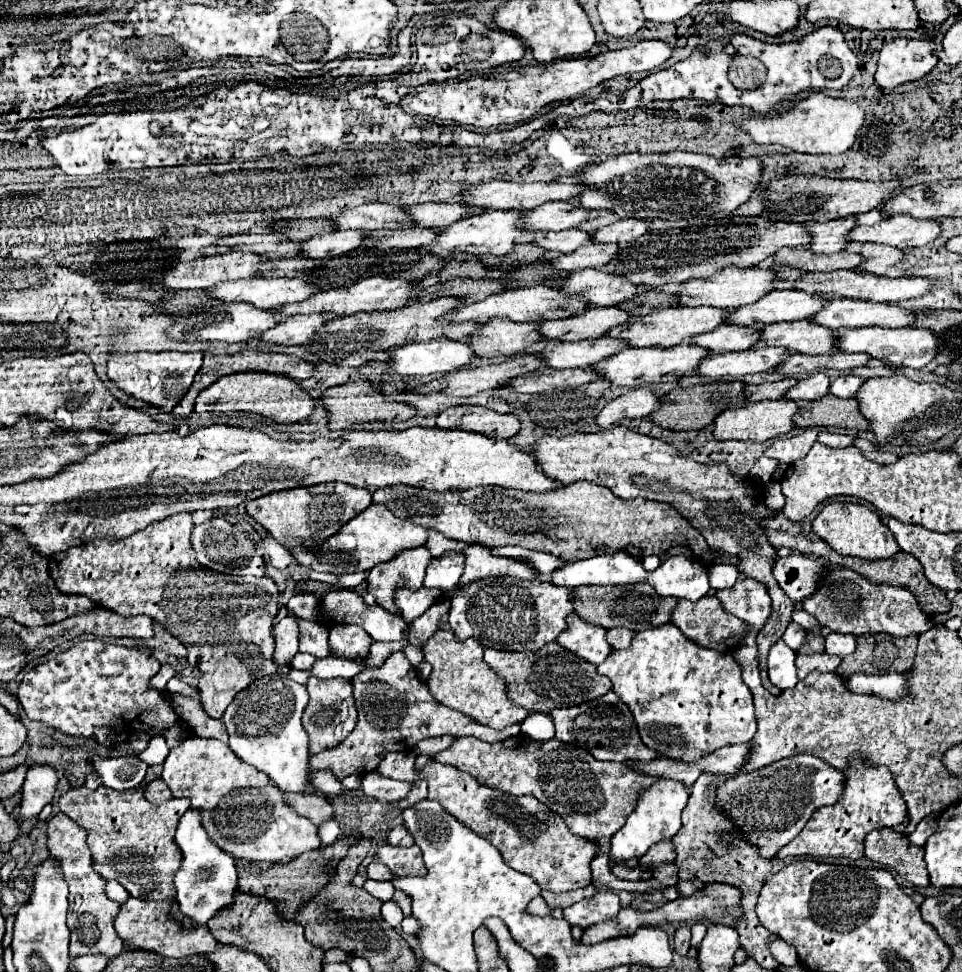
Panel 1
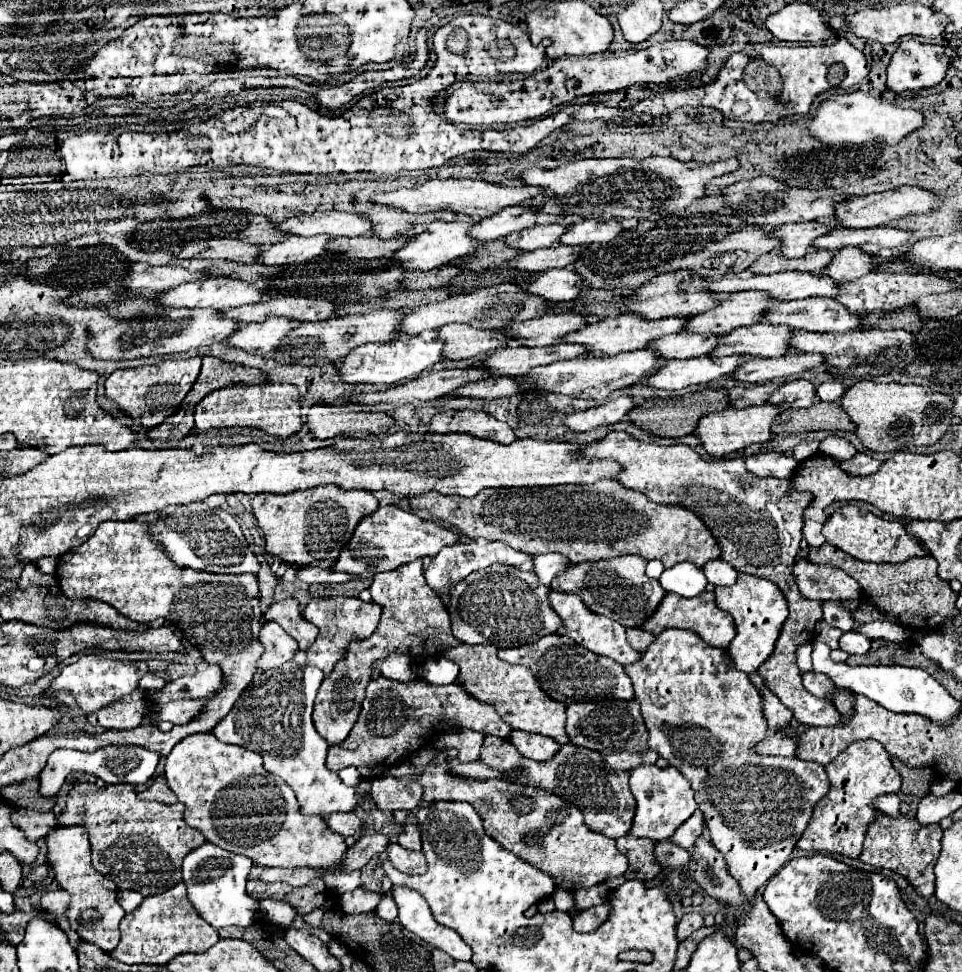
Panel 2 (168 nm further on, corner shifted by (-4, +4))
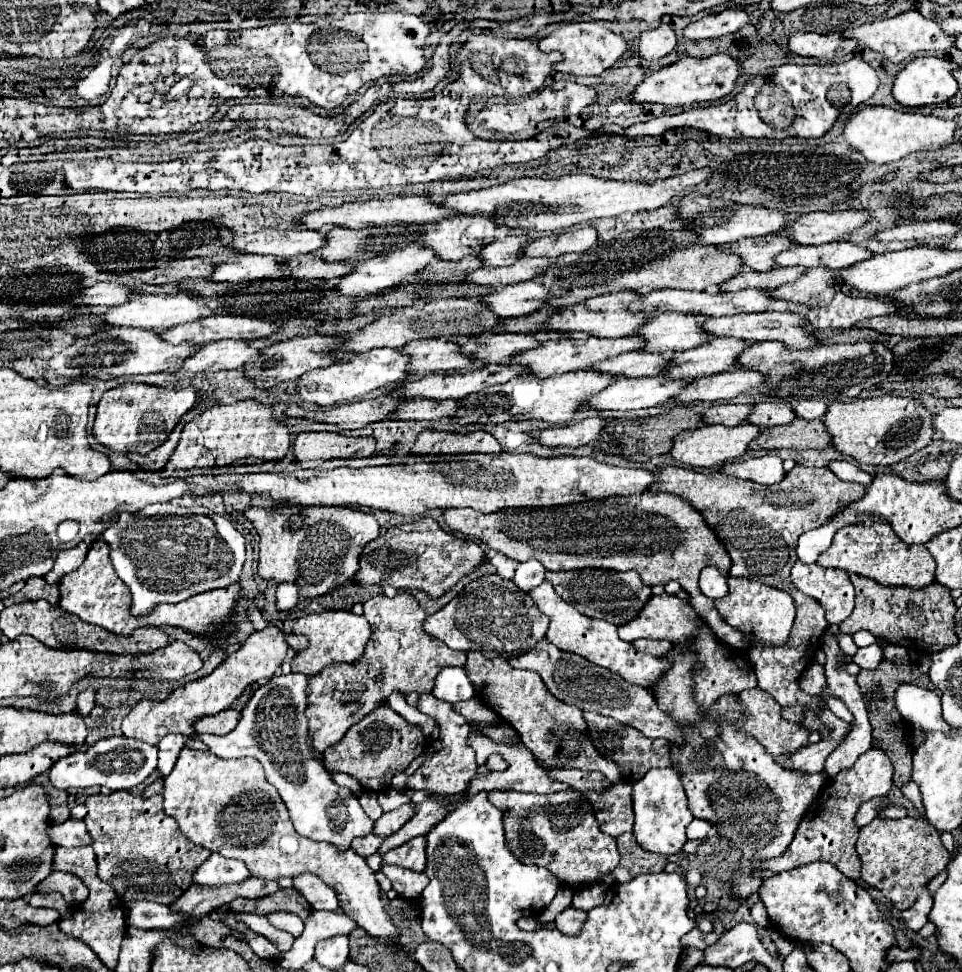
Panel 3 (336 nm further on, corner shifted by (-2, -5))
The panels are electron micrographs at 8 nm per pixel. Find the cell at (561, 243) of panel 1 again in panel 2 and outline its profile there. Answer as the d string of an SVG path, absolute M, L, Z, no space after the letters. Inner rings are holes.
M546 224L546 226L534 226L526 228L522 232L512 232L506 236L506 246L526 252L526 250L538 250L538 248L548 248L554 242L558 242L558 236L562 236L564 226L560 224Z

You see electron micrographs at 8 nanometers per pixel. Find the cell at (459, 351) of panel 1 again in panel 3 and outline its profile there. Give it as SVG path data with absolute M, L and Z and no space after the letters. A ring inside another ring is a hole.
M372 349L366 353L356 353L348 357L346 363L338 361L328 367L304 373L298 379L298 393L304 401L312 401L318 405L336 405L344 401L374 399L380 395L380 391L388 389L386 385L398 383L404 377L408 377L408 361L412 361L412 357L406 357L396 349Z

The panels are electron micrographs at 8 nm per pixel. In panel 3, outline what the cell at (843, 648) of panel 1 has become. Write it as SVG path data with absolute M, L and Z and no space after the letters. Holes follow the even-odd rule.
M868 645L856 651L852 661L862 669L874 669L882 661L882 649L878 645Z

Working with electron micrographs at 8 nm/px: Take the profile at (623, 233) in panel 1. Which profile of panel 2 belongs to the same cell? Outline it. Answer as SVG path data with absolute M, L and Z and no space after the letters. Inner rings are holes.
M584 218L576 224L570 224L564 234L560 236L560 244L568 244L568 246L584 246L584 244L592 244L592 242L608 242L614 236L618 236L620 232L620 224L612 218L612 220L594 220L594 218Z

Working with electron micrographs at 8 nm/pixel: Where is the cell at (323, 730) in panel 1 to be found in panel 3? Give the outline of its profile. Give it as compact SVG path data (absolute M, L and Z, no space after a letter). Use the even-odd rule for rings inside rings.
M398 593L394 597L376 595L368 599L364 603L364 617L372 625L372 637L364 655L354 663L326 667L322 673L310 677L306 715L310 721L312 745L318 753L336 745L354 723L384 703L392 691L428 693L444 667L462 667L466 663L464 651L452 651L440 639L424 633L422 625L426 613L410 593Z

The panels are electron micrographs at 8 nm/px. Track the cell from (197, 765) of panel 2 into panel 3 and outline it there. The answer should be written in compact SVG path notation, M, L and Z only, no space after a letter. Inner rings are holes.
M184 747L172 773L164 779L164 811L178 821L180 831L188 841L216 851L222 857L244 861L254 877L278 881L282 877L296 877L296 873L304 871L316 873L328 887L336 891L340 907L348 917L352 917L372 937L380 937L384 943L400 945L398 929L396 925L392 925L392 917L380 903L380 885L376 883L374 871L370 871L364 857L356 855L352 849L342 851L332 843L318 843L300 837L292 827L288 807L284 805L284 801L280 801L278 791L266 781L264 769L256 759L220 759L212 751L192 751Z

